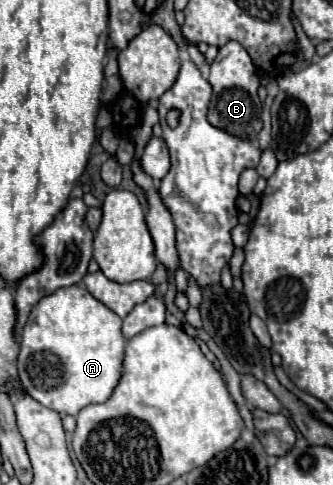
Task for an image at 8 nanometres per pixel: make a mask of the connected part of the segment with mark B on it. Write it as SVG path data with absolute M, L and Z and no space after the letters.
M226 43L224 47L218 49L218 57L210 65L210 77L208 83L212 85L212 101L208 109L208 121L242 139L256 141L258 133L262 131L262 117L260 117L260 99L258 99L258 87L260 87L260 77L252 65L250 55L240 43Z

